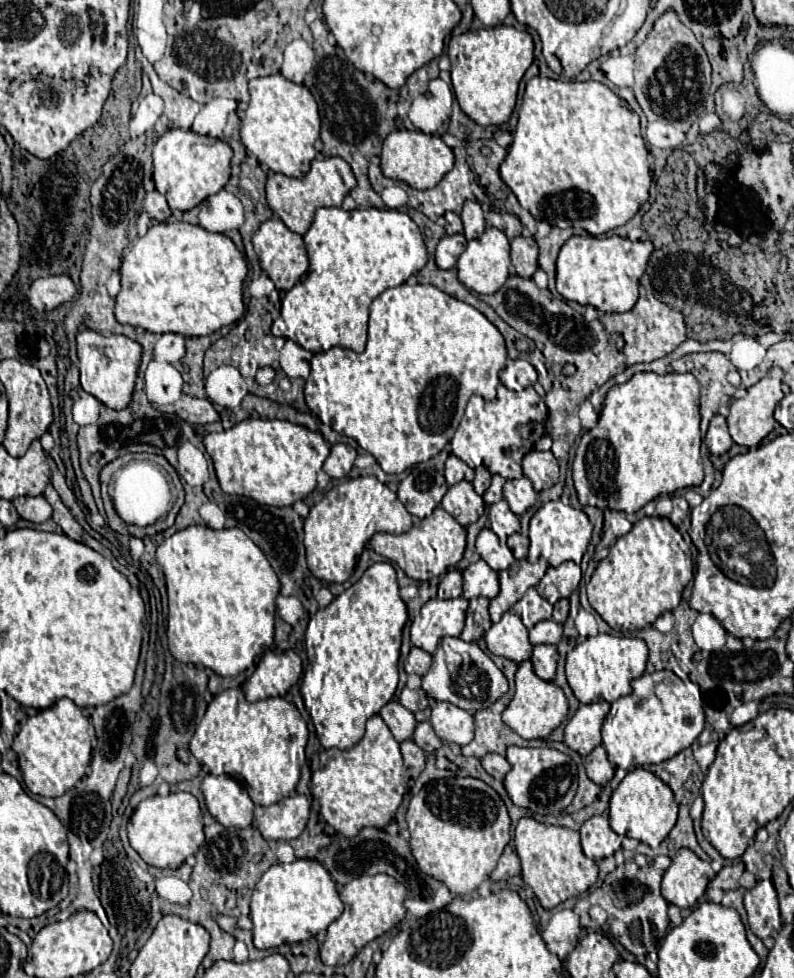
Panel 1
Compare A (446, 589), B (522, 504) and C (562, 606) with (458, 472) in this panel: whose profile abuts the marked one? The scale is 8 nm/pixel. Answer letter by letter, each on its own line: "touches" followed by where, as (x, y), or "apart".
A: apart
B: apart
C: apart

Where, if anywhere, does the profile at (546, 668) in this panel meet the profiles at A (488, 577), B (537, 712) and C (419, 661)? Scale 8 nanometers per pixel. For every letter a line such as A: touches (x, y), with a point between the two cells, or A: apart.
A: apart
B: touches (537, 675)
C: apart

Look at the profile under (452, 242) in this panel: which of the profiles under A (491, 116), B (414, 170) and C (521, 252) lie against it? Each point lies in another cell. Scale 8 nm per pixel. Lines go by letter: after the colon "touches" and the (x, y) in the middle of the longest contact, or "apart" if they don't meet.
A: apart
B: apart
C: apart

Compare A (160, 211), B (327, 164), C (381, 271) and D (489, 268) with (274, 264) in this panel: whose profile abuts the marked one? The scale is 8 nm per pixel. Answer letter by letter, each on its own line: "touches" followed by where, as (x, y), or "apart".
A: apart
B: touches (288, 227)
C: touches (308, 266)
D: apart

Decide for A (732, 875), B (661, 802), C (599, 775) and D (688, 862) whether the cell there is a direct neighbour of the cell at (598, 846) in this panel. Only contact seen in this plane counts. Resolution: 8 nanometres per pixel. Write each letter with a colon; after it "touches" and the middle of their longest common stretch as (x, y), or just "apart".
A: apart
B: touches (612, 828)
C: apart
D: apart

